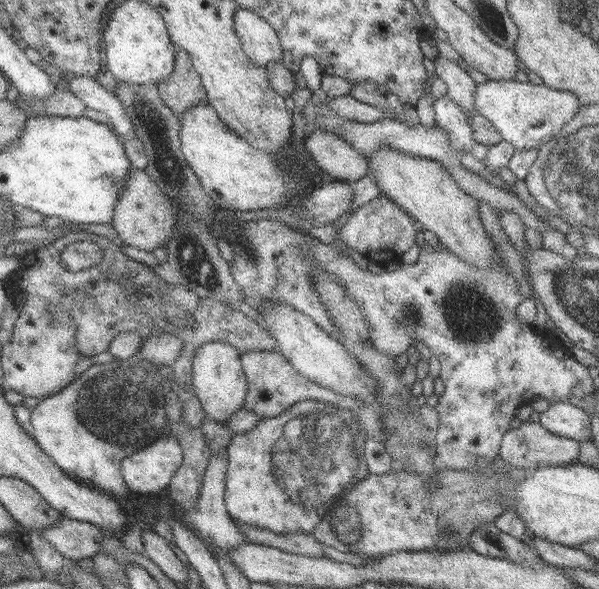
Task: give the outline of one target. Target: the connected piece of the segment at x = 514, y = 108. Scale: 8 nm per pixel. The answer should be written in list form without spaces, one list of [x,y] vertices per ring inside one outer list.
[[[491,80],[476,84],[474,110],[490,120],[502,139],[519,150],[538,149],[551,140],[578,111],[581,101],[571,91],[560,91],[545,85],[518,80]]]

